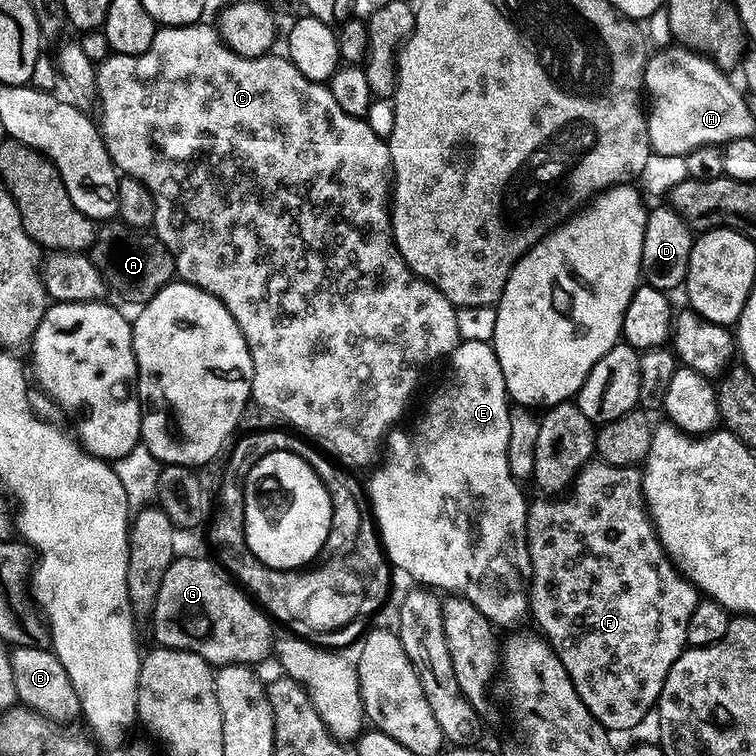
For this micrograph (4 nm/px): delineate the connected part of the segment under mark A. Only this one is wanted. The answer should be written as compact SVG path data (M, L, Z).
M108 222L96 233L96 241L92 243L90 249L90 259L92 264L100 272L100 277L104 279L105 285L112 288L120 296L125 296L128 300L133 300L136 306L143 306L148 303L158 290L162 290L168 284L173 283L176 263L172 260L172 252L162 243L155 234L149 234L144 230L137 230L128 227L123 222Z

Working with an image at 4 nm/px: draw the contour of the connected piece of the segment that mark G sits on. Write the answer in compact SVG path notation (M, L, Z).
M177 555L172 565L162 574L156 605L150 617L155 643L165 648L177 648L198 654L213 666L247 664L260 666L274 652L273 621L267 612L220 567L215 559L195 560L192 556Z

